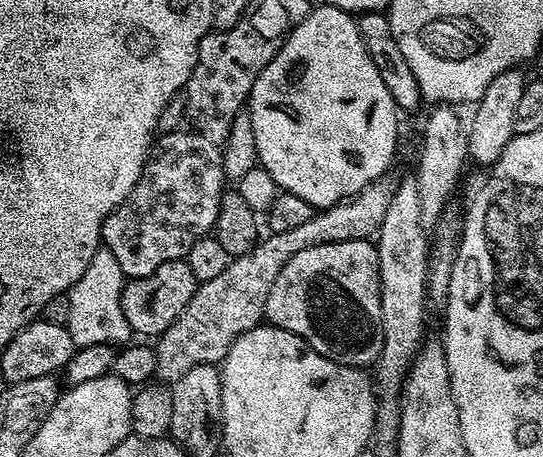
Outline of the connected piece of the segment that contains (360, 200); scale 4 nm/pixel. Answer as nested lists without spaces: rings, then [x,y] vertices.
[[[385,175],[347,201],[339,201],[328,209],[313,212],[308,222],[291,231],[269,232],[268,238],[265,236],[257,240],[256,246],[246,255],[231,258],[222,275],[199,282],[190,303],[186,303],[186,311],[182,311],[182,315],[178,315],[178,319],[174,319],[174,323],[170,323],[170,327],[166,327],[166,331],[155,342],[156,377],[161,382],[174,383],[186,371],[190,371],[190,367],[219,366],[235,341],[265,320],[266,301],[274,279],[300,251],[318,247],[319,244],[375,238],[394,199],[397,182],[390,178]]]

